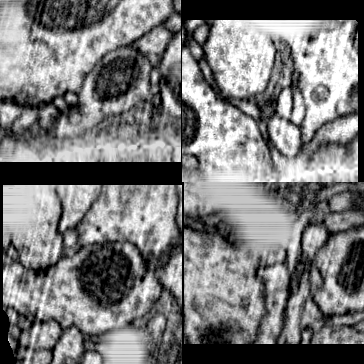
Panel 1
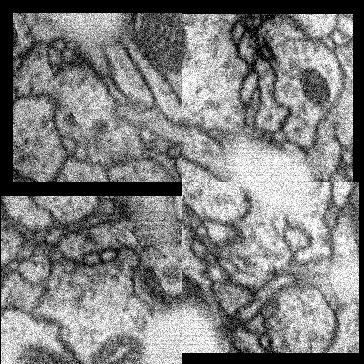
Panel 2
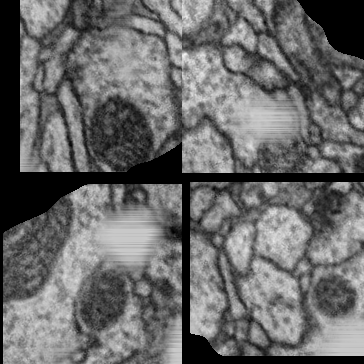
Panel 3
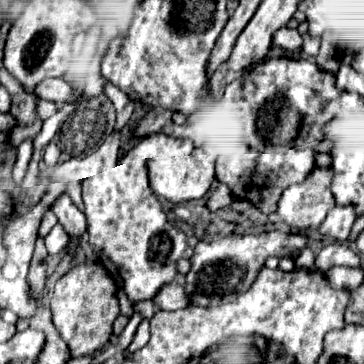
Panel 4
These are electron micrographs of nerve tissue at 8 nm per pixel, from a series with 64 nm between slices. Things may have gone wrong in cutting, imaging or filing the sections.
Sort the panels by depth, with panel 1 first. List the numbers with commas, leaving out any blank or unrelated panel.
1, 4, 3, 2

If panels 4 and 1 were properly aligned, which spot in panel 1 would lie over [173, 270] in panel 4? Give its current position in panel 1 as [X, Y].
[170, 68]

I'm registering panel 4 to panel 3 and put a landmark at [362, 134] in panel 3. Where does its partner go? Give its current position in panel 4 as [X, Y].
[9, 90]

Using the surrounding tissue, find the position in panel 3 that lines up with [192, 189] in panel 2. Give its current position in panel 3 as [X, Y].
[187, 164]

